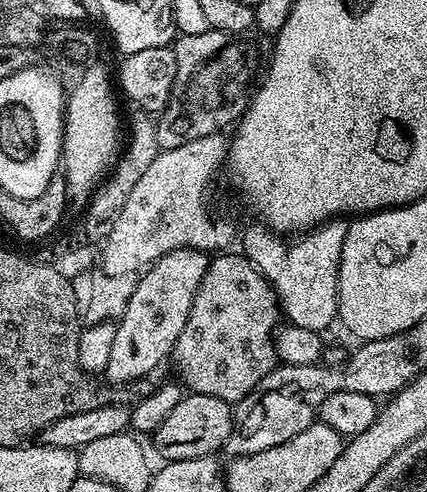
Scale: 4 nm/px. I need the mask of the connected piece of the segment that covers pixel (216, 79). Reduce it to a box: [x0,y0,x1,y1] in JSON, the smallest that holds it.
[156,28,256,149]

